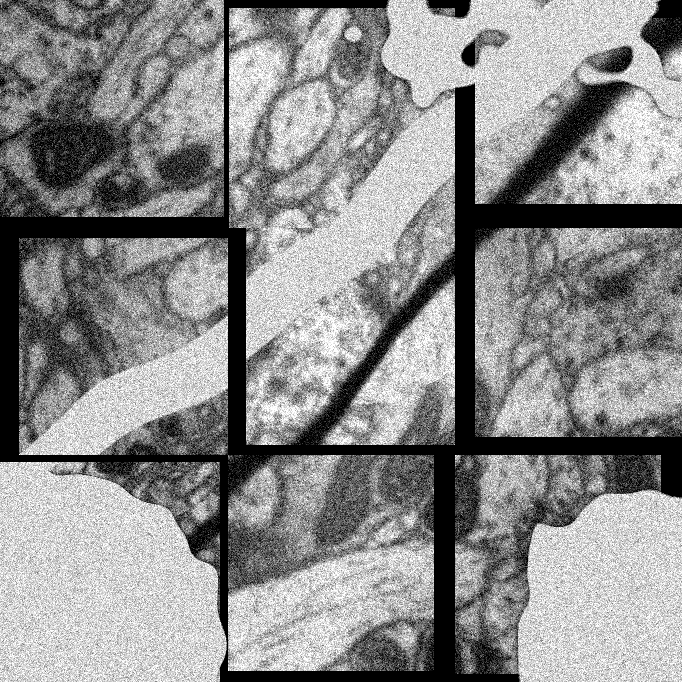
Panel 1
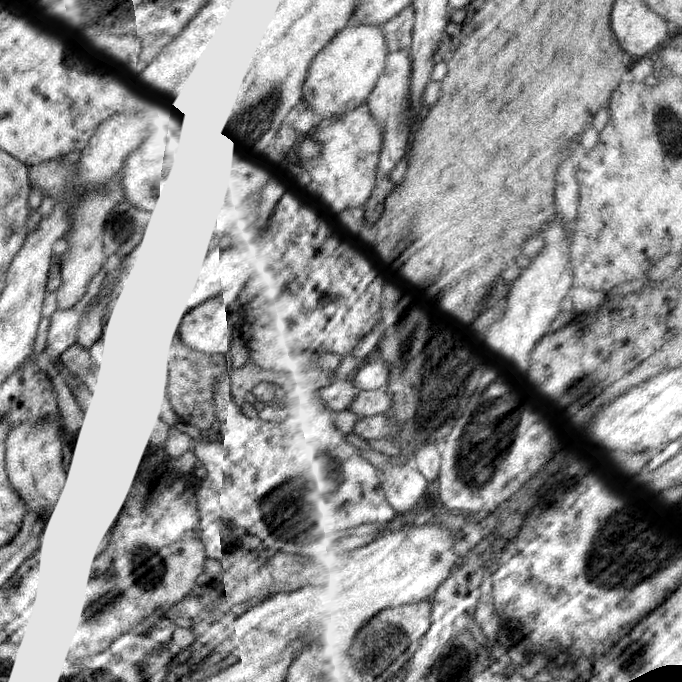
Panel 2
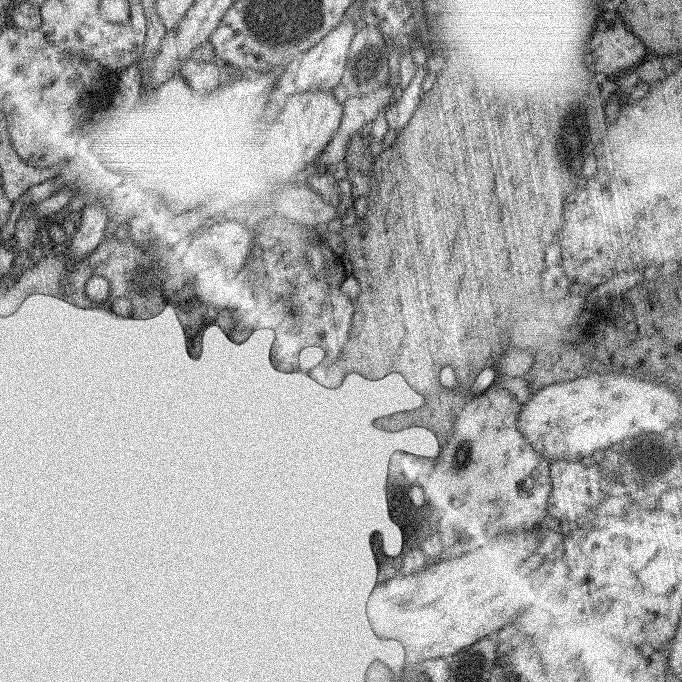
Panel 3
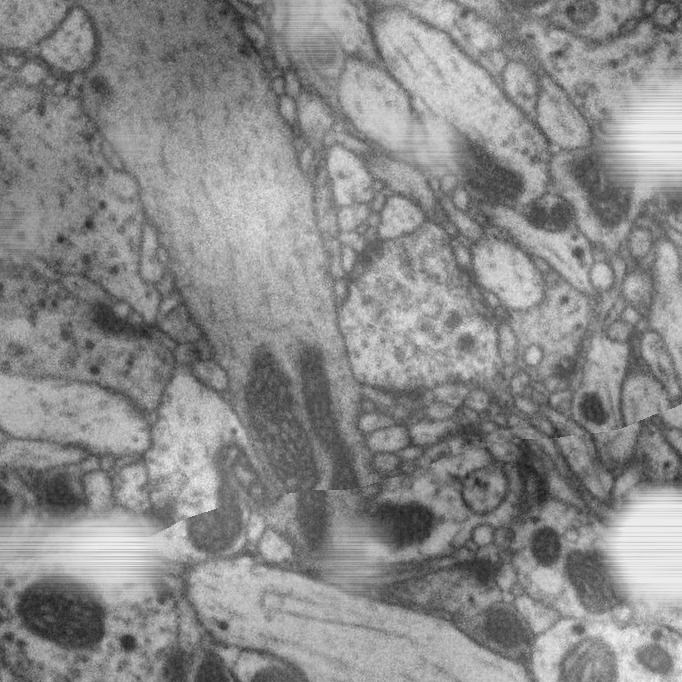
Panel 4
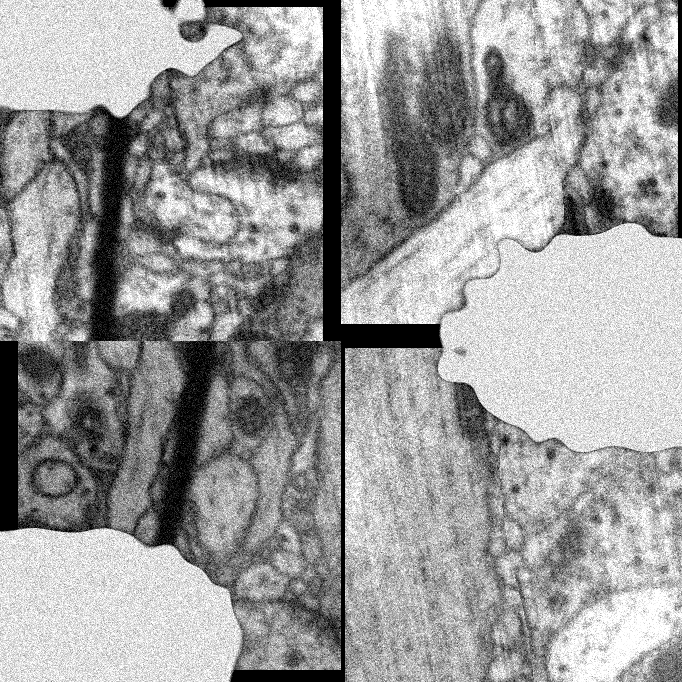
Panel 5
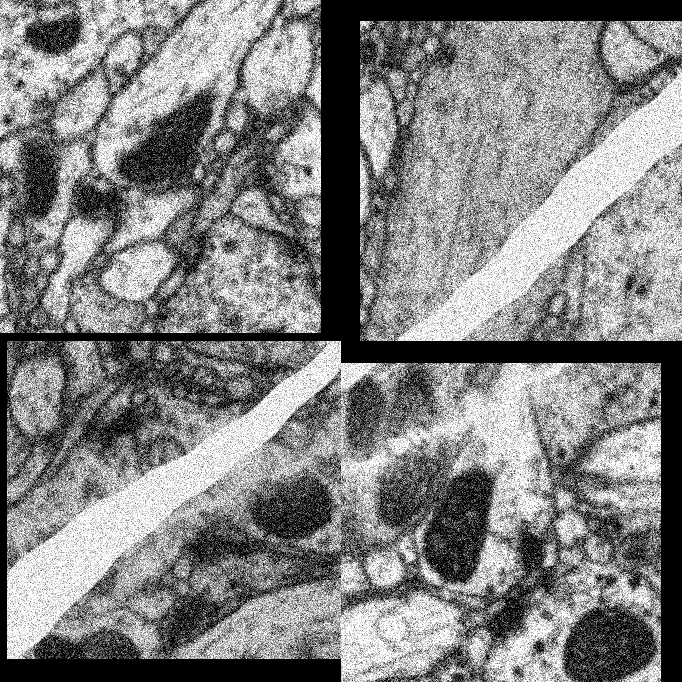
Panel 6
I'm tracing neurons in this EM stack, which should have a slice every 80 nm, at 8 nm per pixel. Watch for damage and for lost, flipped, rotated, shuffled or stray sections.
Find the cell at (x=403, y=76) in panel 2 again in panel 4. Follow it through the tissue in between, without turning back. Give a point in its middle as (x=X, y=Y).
(x=314, y=117)

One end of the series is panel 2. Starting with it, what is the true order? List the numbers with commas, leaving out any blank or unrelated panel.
2, 6, 4, 1, 5, 3

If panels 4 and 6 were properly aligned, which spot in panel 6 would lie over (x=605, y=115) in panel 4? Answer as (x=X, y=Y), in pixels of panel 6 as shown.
(x=44, y=94)

